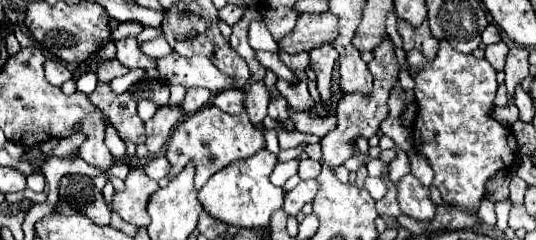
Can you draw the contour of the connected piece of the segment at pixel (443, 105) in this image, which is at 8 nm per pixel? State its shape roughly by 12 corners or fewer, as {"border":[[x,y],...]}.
{"border":[[448,41],[406,55],[414,149],[448,205],[478,211],[518,157],[496,71]]}

